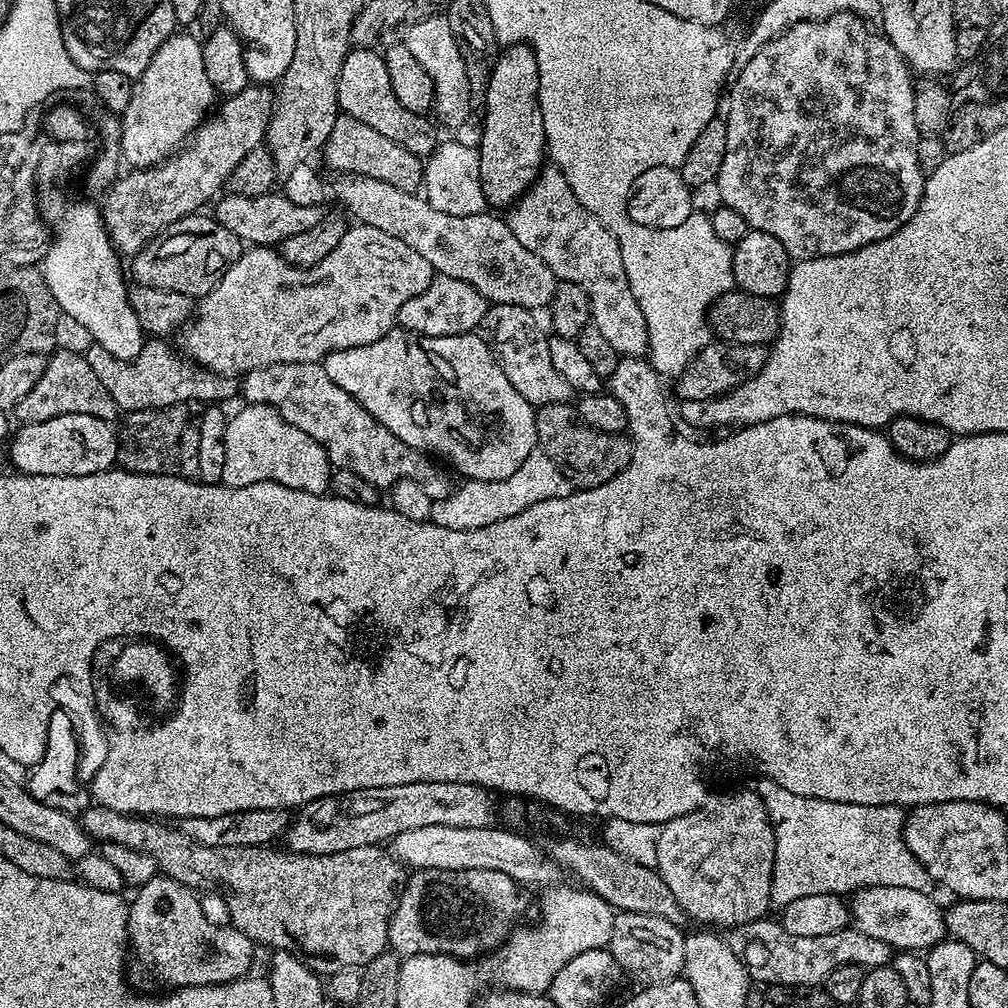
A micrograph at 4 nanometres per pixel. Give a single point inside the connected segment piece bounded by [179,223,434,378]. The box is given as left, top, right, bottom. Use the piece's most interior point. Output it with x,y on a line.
264,310

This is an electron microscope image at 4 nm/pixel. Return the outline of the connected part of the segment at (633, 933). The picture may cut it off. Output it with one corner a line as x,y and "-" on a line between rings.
617,911
614,915
614,926
610,934
610,942
607,949
614,954
618,966
625,973
628,972
640,982
663,982
666,980
677,979
684,970
684,937
685,933
677,925
666,922
666,918
654,918
650,914
641,912
621,912

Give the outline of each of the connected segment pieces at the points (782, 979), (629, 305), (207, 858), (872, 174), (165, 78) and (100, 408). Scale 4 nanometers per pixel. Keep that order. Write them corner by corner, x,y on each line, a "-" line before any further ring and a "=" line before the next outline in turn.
772,918
755,920
754,922
746,922
745,924
738,924
734,928
727,929
726,941
730,946
730,950
737,955
738,959
744,962
745,969
748,971
751,979
756,982
761,980
761,985
764,986
772,984
793,984
794,986
802,986
803,984
823,985
824,979
830,974
830,970
838,970
838,966
842,966
843,964
853,964
854,966
858,966
859,968
863,968
865,970
869,968
882,968
885,967
889,961
891,961
894,955
894,949
886,942
878,942
878,938
869,938
867,934
862,934
857,928
851,926
844,928
841,932
835,932
834,934
821,934
818,938
801,938
799,934
790,934
787,930
785,930
783,923
776,921
775,924
775,922
772,921
=
541,168
536,180
507,209
506,219
514,238
518,238
530,254
542,258
557,281
574,282
586,290
592,311
590,322
615,352
621,357
643,357
649,351
646,320
634,298
634,290
630,290
622,250
614,234
574,198
574,190
570,190
570,182
566,182
560,168
=
93,803
84,811
79,817
79,822
86,830
86,834
92,837
93,841
100,844
130,846
130,850
138,850
142,854
150,854
150,858
154,858
157,869
163,875
169,876
171,880
176,880
178,883
186,885
187,888
199,890
201,893
208,892
211,888
216,892
220,892
225,906
228,907
229,918
227,917
227,919
230,921
231,927
238,929
242,934
246,934
246,938
250,938
253,945
260,946
260,944
265,944
268,950
291,952
292,955
303,958
305,966
311,972
315,972
321,977
329,978
335,975
336,972
346,970
347,968
363,969
372,959
384,954
388,948
388,923
392,917
392,910
396,906
398,893
401,891
402,885
406,880
406,868
405,865
401,864
392,855
387,847
379,844
354,846
354,850
338,850
338,854
298,854
297,852
289,852
287,850
279,852
279,847
276,846
265,846
262,848
255,848
254,846
214,846
211,848
210,846
202,846
198,842
186,838
186,834
182,834
179,827
172,825
171,828
168,825
171,823
161,822
156,818
145,818
139,814
110,810
109,808
103,808
98,803
=
836,12
823,20
803,20
791,24
770,43
763,44
758,54
742,65
740,77
731,81
726,92
726,158
722,158
722,170
714,181
714,188
720,191
719,203
730,210
738,210
738,214
746,218
751,231
778,238
793,261
846,254
894,234
916,213
924,193
926,174
918,166
921,134
914,122
914,73
902,54
894,50
887,36
879,31
871,32
864,24
867,24
865,17
854,12
=
173,34
158,46
154,58
150,58
150,66
146,66
141,76
135,77
130,102
119,117
120,155
129,169
154,168
164,163
195,132
217,103
218,93
202,64
201,41
195,35
180,35
=
57,350
47,357
47,361
48,365
42,378
38,378
38,384
26,394
26,398
22,398
22,402
18,402
18,406
14,409
14,416
17,416
20,424
46,422
62,414
90,414
99,420
115,421
118,409
114,398
110,398
110,390
102,386
98,374
90,370
87,355
79,356
73,352

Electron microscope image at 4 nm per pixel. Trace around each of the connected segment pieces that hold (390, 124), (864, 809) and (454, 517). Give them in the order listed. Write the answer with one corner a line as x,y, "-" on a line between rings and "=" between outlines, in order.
353,47
348,51
338,74
336,102
343,115
358,118
358,122
366,122
366,126
378,130
378,134
390,138
390,142
398,142
398,146
410,150
410,154
427,158
437,148
438,137
432,129
433,121
427,115
419,116
414,114
414,110
406,110
406,106
398,102
394,86
390,84
386,62
377,49
=
757,779
754,784
754,791
760,795
762,802
766,806
768,816
772,820
772,829
776,835
776,861
774,862
774,874
772,875
772,885
770,886
770,901
773,905
777,904
777,909
784,909
790,902
795,902
797,898
806,898
806,894
855,894
861,888
873,888
874,886
906,886
906,890
925,891
930,884
928,872
922,866
922,862
918,862
918,858
914,858
914,854
910,854
910,850
904,841
904,817
905,809
898,804
883,804
882,806
858,806
850,802
826,802
822,798
802,798
802,794
790,794
790,790
786,790
782,786
778,786
778,782
=
534,451
510,474
501,480
469,480
457,483
446,498
432,501
433,524
446,526
446,530
478,530
490,522
502,522
546,498
562,498
574,491
564,472
542,451

